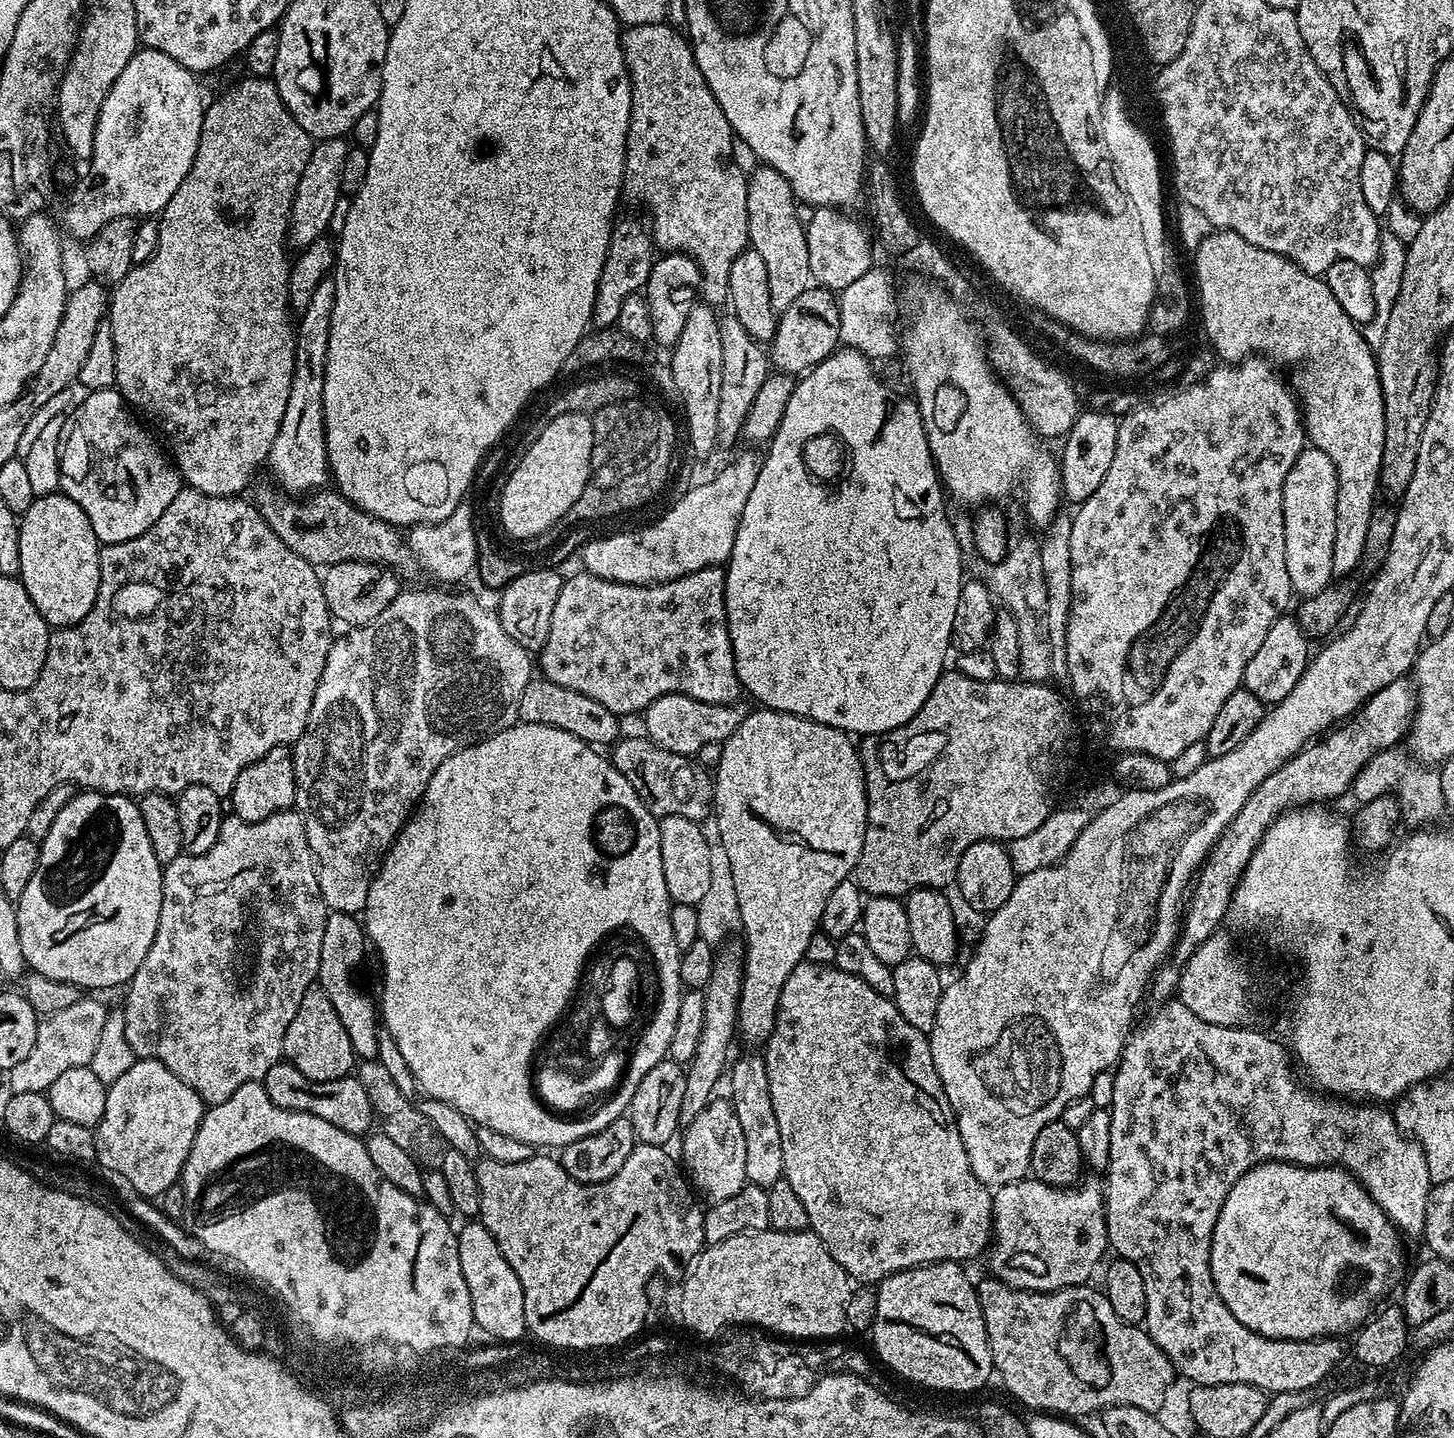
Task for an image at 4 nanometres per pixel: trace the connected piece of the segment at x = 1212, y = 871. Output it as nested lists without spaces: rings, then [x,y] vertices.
[[[1401,678],[1382,686],[1368,699],[1359,712],[1346,723],[1333,729],[1328,735],[1309,743],[1297,756],[1291,756],[1258,790],[1246,798],[1246,806],[1238,810],[1234,822],[1218,838],[1218,842],[1208,851],[1203,867],[1197,871],[1190,888],[1190,899],[1182,913],[1180,935],[1176,938],[1174,960],[1180,966],[1188,960],[1215,932],[1221,931],[1224,915],[1232,908],[1232,896],[1240,885],[1242,874],[1266,830],[1283,812],[1297,806],[1316,806],[1321,802],[1332,802],[1343,792],[1351,789],[1360,771],[1384,749],[1399,745],[1412,727],[1412,715],[1416,713],[1418,693],[1413,681]]]

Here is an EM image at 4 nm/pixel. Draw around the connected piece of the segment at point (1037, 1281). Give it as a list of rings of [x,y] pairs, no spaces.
[[[1025,1178],[1015,1180],[1009,1184],[995,1189],[992,1194],[992,1242],[986,1252],[986,1261],[993,1277],[1001,1280],[1004,1284],[1009,1284],[1012,1288],[1017,1288],[1023,1292],[1053,1292],[1059,1288],[1072,1288],[1076,1284],[1088,1284],[1091,1281],[1092,1271],[1096,1268],[1096,1263],[1104,1256],[1104,1251],[1109,1251],[1108,1242],[1108,1217],[1104,1210],[1104,1190],[1101,1181],[1081,1179],[1073,1187],[1056,1188],[1054,1185],[1043,1184],[1035,1178]]]

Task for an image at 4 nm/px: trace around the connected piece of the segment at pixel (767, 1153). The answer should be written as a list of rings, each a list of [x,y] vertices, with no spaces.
[[[748,1054],[752,1056],[740,1056],[730,1068],[730,1076],[732,1072],[732,1094],[730,1094],[730,1101],[733,1106],[735,1114],[738,1116],[739,1125],[742,1126],[743,1137],[746,1138],[746,1180],[747,1183],[758,1186],[759,1188],[767,1189],[770,1186],[774,1186],[774,1182],[784,1179],[784,1163],[782,1162],[782,1137],[778,1135],[778,1118],[774,1118],[774,1102],[772,1101],[772,1095],[770,1094],[770,1078],[768,1077],[768,1065],[765,1057],[760,1054]]]

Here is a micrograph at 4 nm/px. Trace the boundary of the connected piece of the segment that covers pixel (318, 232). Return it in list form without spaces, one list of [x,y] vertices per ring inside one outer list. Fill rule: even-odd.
[[[344,138],[322,140],[313,147],[310,162],[306,162],[302,178],[298,178],[288,219],[288,244],[293,249],[310,246],[310,242],[321,239],[329,231],[330,218],[334,218],[334,206],[338,206],[338,198],[341,196],[340,175],[349,147],[349,141]]]

